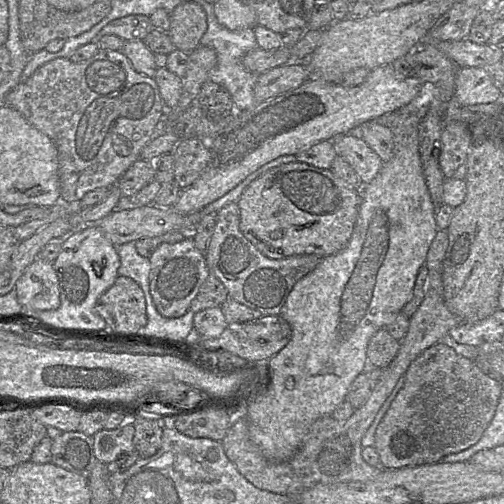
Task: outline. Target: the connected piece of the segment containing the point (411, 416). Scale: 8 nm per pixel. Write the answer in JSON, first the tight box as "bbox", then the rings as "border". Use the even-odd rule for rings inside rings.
{"bbox":[374,342,503,469],"border":[[[438,342],[424,350],[408,367],[405,373],[405,383],[392,401],[387,413],[377,426],[375,432],[374,447],[379,454],[381,466],[383,469],[399,469],[404,467],[413,467],[423,464],[434,464],[446,455],[458,453],[476,444],[482,437],[484,431],[492,421],[495,411],[501,397],[503,388],[496,380],[483,373],[479,367],[470,359],[458,354],[452,347]]]}

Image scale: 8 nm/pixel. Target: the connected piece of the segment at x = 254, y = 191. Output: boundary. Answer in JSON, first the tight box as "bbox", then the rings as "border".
{"bbox":[238,161,359,259],"border":[[[294,161],[271,168],[255,179],[238,200],[240,230],[263,255],[283,259],[315,254],[325,257],[348,244],[358,216],[359,189],[338,178],[331,169]]]}

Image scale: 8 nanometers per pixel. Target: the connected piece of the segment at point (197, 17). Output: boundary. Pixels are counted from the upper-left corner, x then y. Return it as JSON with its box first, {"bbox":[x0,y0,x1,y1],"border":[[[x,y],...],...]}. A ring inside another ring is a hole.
{"bbox":[168,2,206,52],"border":[[[182,2],[170,13],[168,35],[176,49],[192,52],[200,45],[206,29],[206,13],[196,2]]]}

